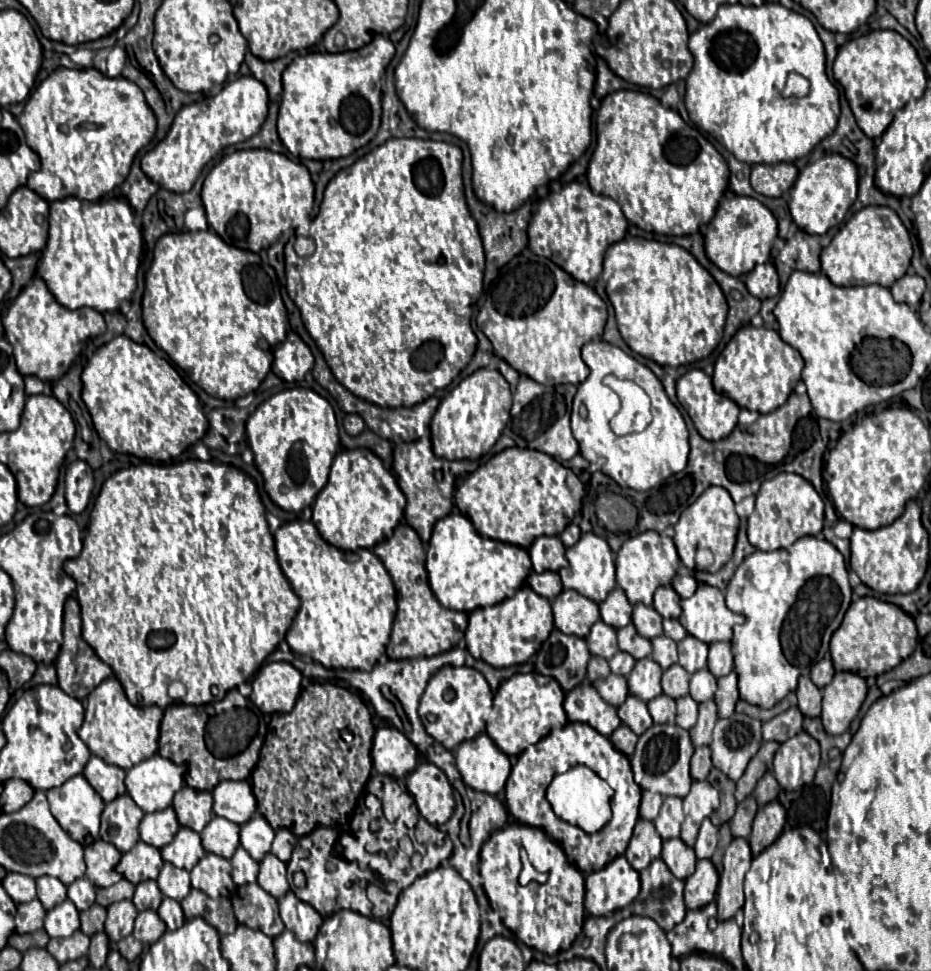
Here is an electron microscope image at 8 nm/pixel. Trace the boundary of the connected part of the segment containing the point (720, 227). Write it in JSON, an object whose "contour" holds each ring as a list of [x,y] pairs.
{"contour":[[[750,196],[722,198],[716,216],[708,224],[704,236],[704,248],[708,258],[730,276],[748,274],[756,264],[770,260],[774,239],[778,234],[778,222],[764,204]]]}

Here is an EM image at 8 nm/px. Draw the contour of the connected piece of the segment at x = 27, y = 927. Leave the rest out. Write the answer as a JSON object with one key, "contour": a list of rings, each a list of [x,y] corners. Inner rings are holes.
{"contour":[[[32,900],[26,904],[18,904],[18,914],[16,914],[16,932],[18,934],[28,934],[36,932],[42,928],[46,910],[40,904],[40,900]]]}

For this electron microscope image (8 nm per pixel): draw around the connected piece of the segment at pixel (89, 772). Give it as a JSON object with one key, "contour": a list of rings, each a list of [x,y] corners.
{"contour":[[[92,756],[84,768],[84,778],[102,796],[104,802],[112,802],[124,792],[124,776],[126,772],[122,768],[106,764],[98,756]]]}

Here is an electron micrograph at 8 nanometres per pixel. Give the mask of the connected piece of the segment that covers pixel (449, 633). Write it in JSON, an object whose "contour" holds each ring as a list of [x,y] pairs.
{"contour":[[[400,524],[392,538],[386,542],[380,542],[372,548],[372,552],[382,560],[388,574],[392,576],[394,588],[396,588],[397,611],[392,636],[386,646],[386,654],[392,660],[408,660],[408,658],[422,658],[422,656],[436,656],[450,648],[454,648],[462,638],[468,625],[470,612],[456,612],[450,608],[442,608],[438,604],[436,596],[432,594],[428,586],[428,576],[424,568],[424,546],[418,538],[418,534],[408,526]]]}

